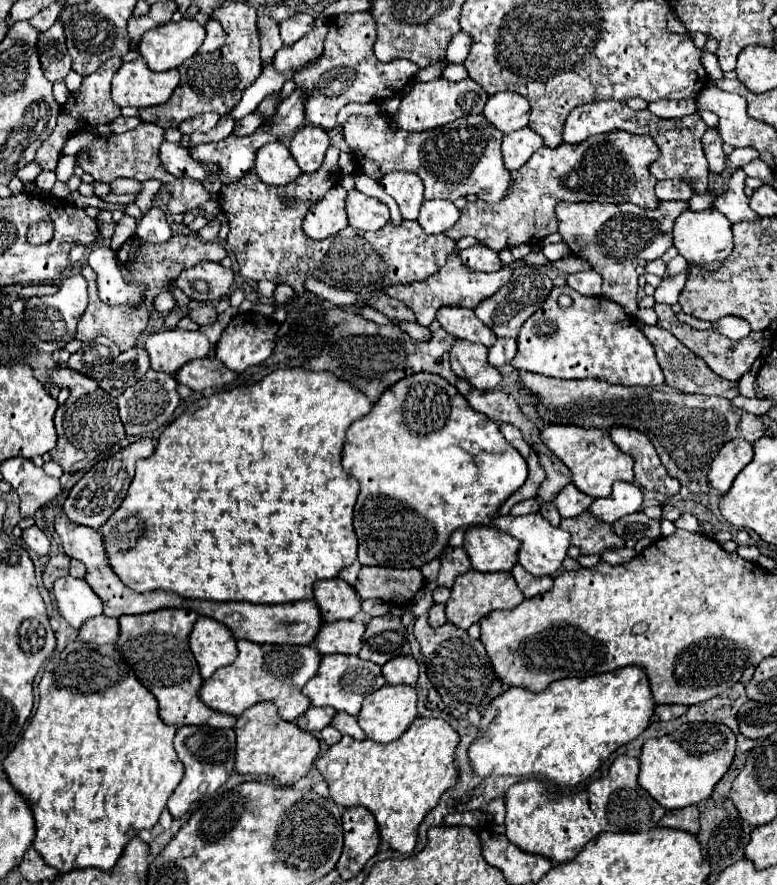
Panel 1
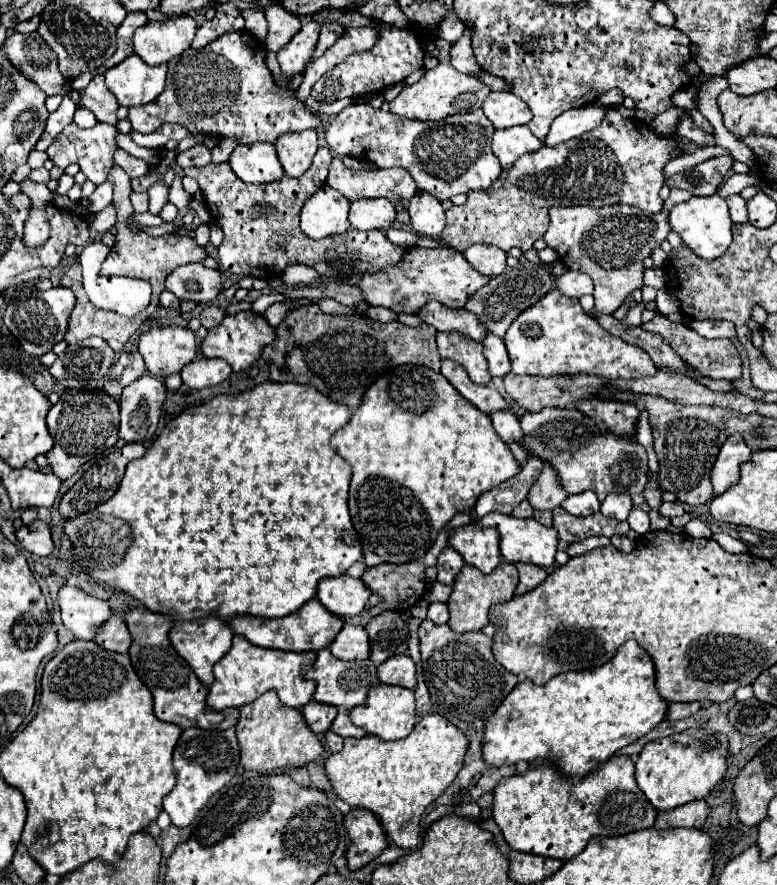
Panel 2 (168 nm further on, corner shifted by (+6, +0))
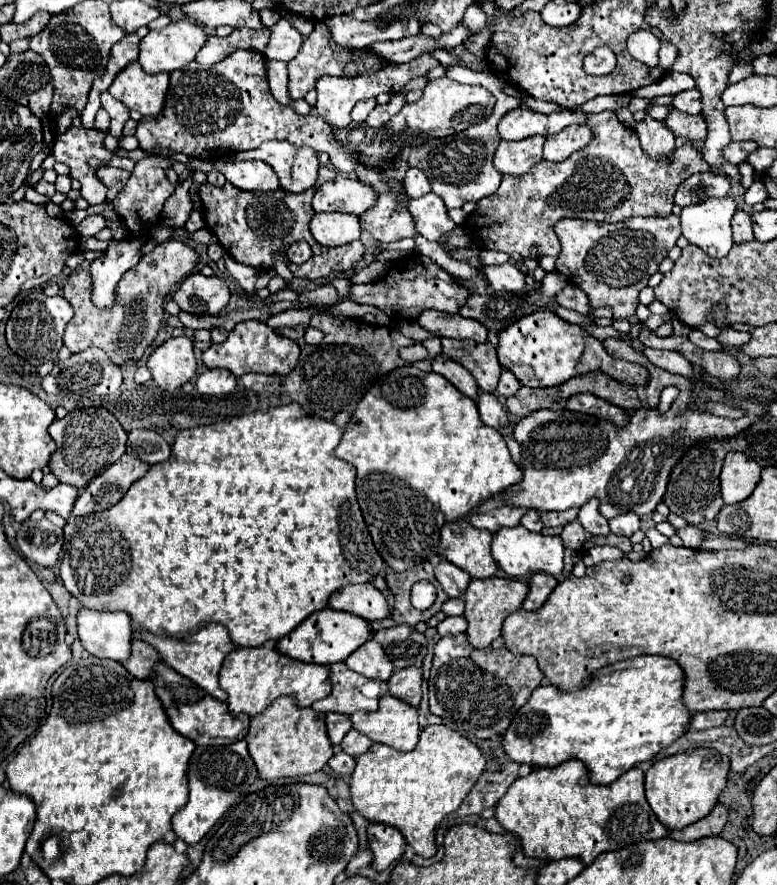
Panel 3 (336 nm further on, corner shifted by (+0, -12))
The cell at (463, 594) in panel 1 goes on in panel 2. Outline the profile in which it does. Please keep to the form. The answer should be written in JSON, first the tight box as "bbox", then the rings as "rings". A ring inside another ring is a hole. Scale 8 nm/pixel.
{"bbox":[448,563,518,633],"rings":[[[500,563],[490,575],[484,575],[482,571],[478,571],[472,565],[464,565],[456,577],[452,597],[448,599],[448,607],[450,607],[450,621],[448,623],[452,625],[452,629],[456,629],[456,633],[478,631],[478,629],[486,627],[490,623],[488,621],[490,607],[512,599],[516,585],[518,585],[518,571],[512,563]]]}

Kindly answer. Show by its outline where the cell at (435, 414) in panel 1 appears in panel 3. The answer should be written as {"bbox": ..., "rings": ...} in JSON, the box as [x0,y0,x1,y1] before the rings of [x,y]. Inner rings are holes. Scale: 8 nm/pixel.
{"bbox":[336,365,522,573],"rings":[[[412,365],[394,369],[370,387],[336,447],[336,457],[356,467],[356,495],[370,537],[384,563],[396,573],[424,561],[438,563],[440,529],[446,523],[470,515],[480,501],[496,497],[506,487],[522,481],[522,471],[510,459],[504,437],[482,423],[476,403],[466,399],[442,375],[424,373]]]}

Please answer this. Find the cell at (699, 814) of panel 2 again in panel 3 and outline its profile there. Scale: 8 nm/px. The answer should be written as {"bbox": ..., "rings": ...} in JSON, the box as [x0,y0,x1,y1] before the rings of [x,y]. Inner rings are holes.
{"bbox":[668,803,728,841],"rings":[[[718,803],[706,817],[702,817],[700,821],[692,823],[692,825],[686,825],[684,829],[670,831],[668,837],[676,839],[676,841],[696,841],[696,839],[702,839],[708,835],[718,835],[722,831],[722,827],[726,825],[726,819],[728,819],[728,811],[726,811],[726,807],[722,807]]]}

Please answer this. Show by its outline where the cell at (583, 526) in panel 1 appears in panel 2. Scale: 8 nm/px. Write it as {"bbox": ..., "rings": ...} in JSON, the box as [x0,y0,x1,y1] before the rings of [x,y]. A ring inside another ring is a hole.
{"bbox":[554,507,628,543],"rings":[[[556,507],[554,511],[554,529],[558,531],[562,541],[574,543],[574,541],[584,541],[594,535],[626,535],[628,533],[628,523],[626,521],[612,521],[606,519],[602,513],[596,513],[592,517],[574,517],[562,507]]]}

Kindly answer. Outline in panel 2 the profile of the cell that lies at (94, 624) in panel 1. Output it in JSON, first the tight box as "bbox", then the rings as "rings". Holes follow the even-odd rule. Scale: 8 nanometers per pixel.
{"bbox":[96,615,132,653],"rings":[[[114,615],[112,619],[108,619],[108,625],[104,625],[104,629],[100,629],[100,633],[96,635],[96,645],[104,647],[106,651],[114,651],[114,653],[128,653],[132,637],[130,631],[126,627],[124,617]]]}

